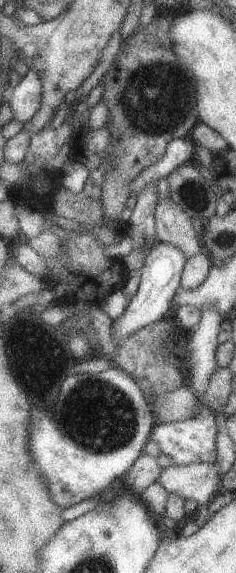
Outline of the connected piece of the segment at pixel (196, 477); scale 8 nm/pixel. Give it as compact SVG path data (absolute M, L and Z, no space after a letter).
M173 464L162 470L156 482L162 484L168 494L178 494L182 500L194 498L201 507L209 505L219 493L220 474L215 464Z

